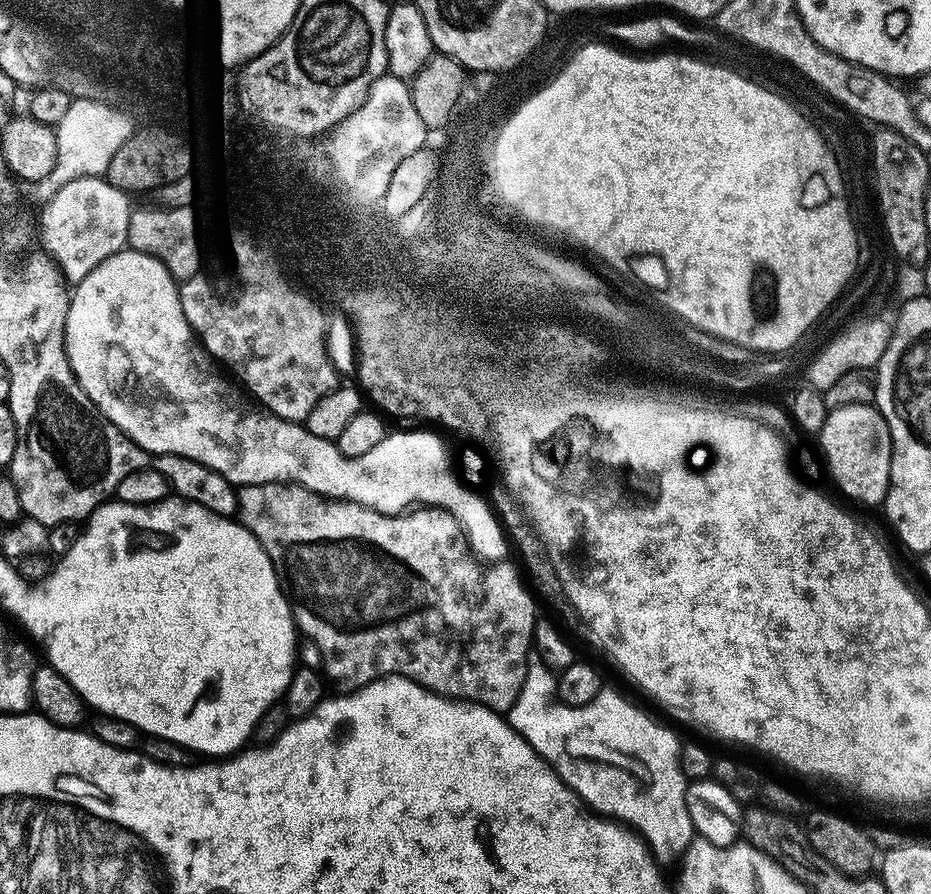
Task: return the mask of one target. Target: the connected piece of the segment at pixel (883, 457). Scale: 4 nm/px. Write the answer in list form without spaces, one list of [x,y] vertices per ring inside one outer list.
[[[859,404],[831,409],[818,434],[818,447],[828,463],[828,475],[849,501],[883,505],[890,482],[892,439],[882,414],[875,406]]]

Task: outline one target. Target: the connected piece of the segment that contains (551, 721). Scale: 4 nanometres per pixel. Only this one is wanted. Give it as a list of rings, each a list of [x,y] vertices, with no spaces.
[[[532,658],[528,661],[528,669],[526,670],[526,682],[522,682],[522,690],[518,690],[518,698],[514,702],[514,706],[506,713],[508,725],[518,734],[522,734],[522,738],[526,738],[526,742],[530,742],[533,750],[544,759],[553,770],[561,776],[568,785],[576,791],[576,795],[591,811],[599,814],[604,818],[611,818],[617,822],[623,822],[627,827],[635,830],[642,837],[645,844],[652,850],[653,856],[661,865],[667,866],[668,863],[679,861],[683,857],[685,850],[692,844],[694,833],[692,823],[690,822],[690,810],[686,810],[686,790],[689,781],[684,779],[680,772],[680,746],[681,737],[678,738],[664,724],[659,724],[656,720],[651,720],[646,713],[640,708],[635,708],[630,701],[624,696],[619,696],[616,692],[608,692],[609,690],[601,690],[598,698],[594,698],[594,702],[590,702],[581,708],[575,708],[569,704],[563,703],[558,699],[558,680],[554,675],[553,669],[546,667],[540,659]]]

